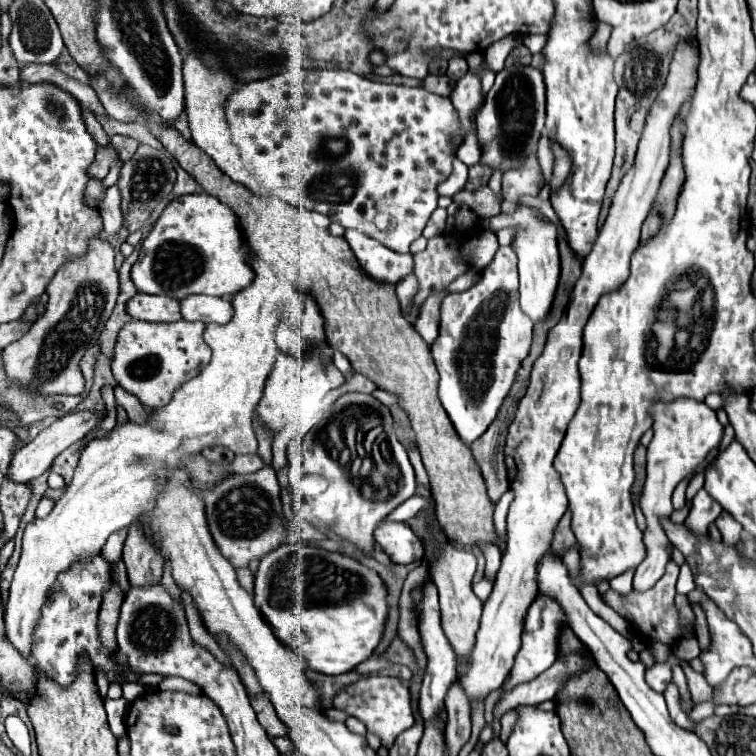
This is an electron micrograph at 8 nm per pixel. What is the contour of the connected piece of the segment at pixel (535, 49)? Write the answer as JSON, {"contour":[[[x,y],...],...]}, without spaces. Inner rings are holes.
{"contour":[[[526,35],[524,45],[530,49],[530,53],[540,53],[546,45],[546,35]]]}

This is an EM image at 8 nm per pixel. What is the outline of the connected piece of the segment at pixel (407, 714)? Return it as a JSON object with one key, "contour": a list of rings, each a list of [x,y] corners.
{"contour":[[[362,677],[358,683],[344,687],[334,697],[334,707],[346,709],[352,717],[360,719],[368,731],[382,739],[384,747],[392,747],[394,739],[415,723],[410,709],[410,691],[394,677]]]}

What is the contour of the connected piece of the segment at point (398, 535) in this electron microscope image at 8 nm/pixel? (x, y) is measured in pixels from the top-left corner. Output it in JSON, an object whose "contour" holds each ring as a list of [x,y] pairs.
{"contour":[[[382,521],[374,531],[374,539],[392,559],[392,563],[406,565],[412,561],[420,561],[424,555],[424,547],[406,523]]]}

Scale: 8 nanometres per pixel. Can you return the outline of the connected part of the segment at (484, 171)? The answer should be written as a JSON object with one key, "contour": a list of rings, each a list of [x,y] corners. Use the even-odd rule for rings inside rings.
{"contour":[[[480,163],[472,165],[472,167],[470,167],[468,181],[466,181],[466,187],[464,187],[464,189],[474,191],[474,189],[478,189],[478,187],[484,187],[484,185],[488,183],[490,175],[492,175],[492,169],[488,169],[488,165],[480,165]]]}

